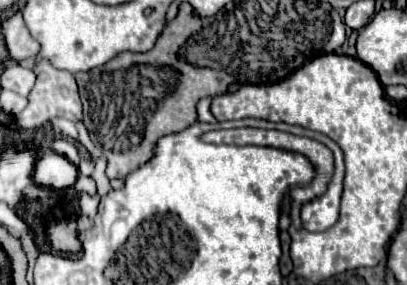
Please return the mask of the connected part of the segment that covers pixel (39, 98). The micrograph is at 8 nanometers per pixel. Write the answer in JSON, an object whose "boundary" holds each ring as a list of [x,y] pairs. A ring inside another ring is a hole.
{"boundary":[[[41,59],[35,63],[33,67],[37,81],[35,87],[29,93],[29,103],[27,107],[17,115],[17,123],[21,129],[35,129],[39,125],[43,125],[45,121],[53,119],[53,117],[65,117],[73,123],[83,121],[83,107],[81,107],[81,97],[79,97],[79,89],[75,83],[75,77],[69,71],[59,71],[55,69],[47,59]]]}

